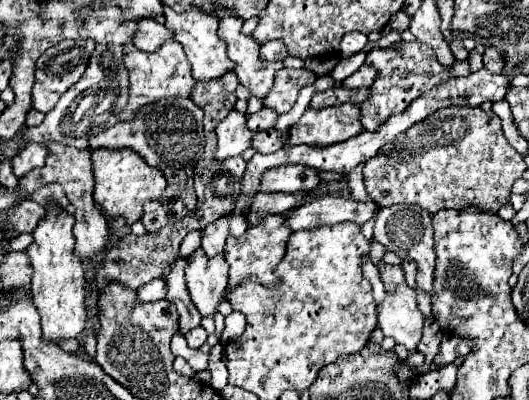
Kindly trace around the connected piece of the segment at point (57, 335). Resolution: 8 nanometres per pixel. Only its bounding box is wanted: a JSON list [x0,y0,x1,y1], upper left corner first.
[28,206,86,342]

